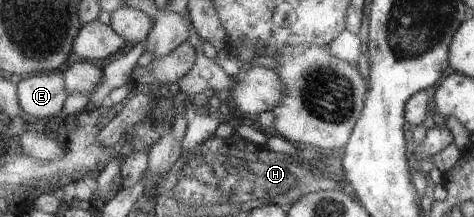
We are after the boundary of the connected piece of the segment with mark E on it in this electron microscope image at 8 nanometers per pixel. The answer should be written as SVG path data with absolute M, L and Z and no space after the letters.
M63 72L27 75L17 82L17 98L21 111L28 117L55 117L64 108L69 93Z

